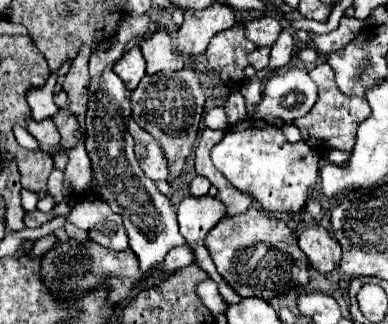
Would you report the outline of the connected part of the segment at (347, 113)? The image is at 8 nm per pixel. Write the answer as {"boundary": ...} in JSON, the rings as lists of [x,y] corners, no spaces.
{"boundary":[[[326,62],[312,68],[310,76],[318,86],[318,94],[320,94],[318,104],[314,104],[312,112],[302,116],[302,120],[294,120],[294,126],[302,132],[302,140],[306,144],[310,144],[310,148],[314,148],[314,150],[332,150],[332,148],[336,148],[336,150],[352,152],[356,130],[358,130],[360,122],[370,118],[370,106],[368,106],[366,98],[342,94],[336,86],[334,70],[330,70],[330,64],[326,64]]]}

